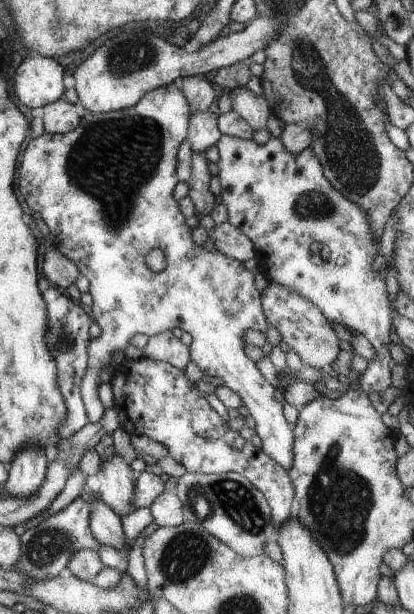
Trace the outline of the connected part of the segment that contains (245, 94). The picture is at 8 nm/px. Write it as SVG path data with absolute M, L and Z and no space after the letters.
M247 86L233 89L230 99L232 109L254 130L251 140L260 145L265 144L271 138L267 131L267 118L272 114L268 100L264 95L255 94Z

